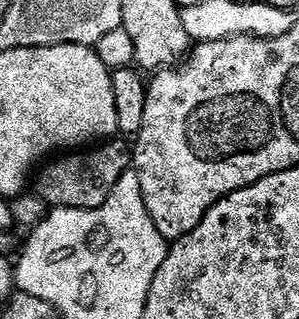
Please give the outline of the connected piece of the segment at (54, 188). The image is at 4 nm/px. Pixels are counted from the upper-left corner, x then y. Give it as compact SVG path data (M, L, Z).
M123 139L100 144L90 151L75 151L70 155L60 156L56 165L44 164L34 178L33 189L35 185L40 199L51 209L99 209L101 203L109 199L113 187L117 185L117 179L121 179L125 170L133 165L133 153L128 142L126 145L119 140Z

